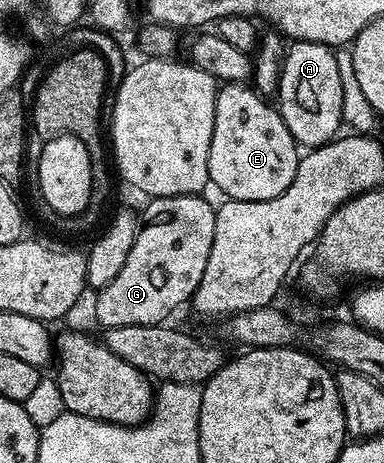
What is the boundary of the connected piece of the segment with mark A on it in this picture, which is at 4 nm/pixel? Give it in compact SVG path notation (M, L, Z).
M293 41L284 51L284 64L280 69L278 109L290 136L304 148L324 146L341 133L342 76L338 73L336 50L321 42Z

